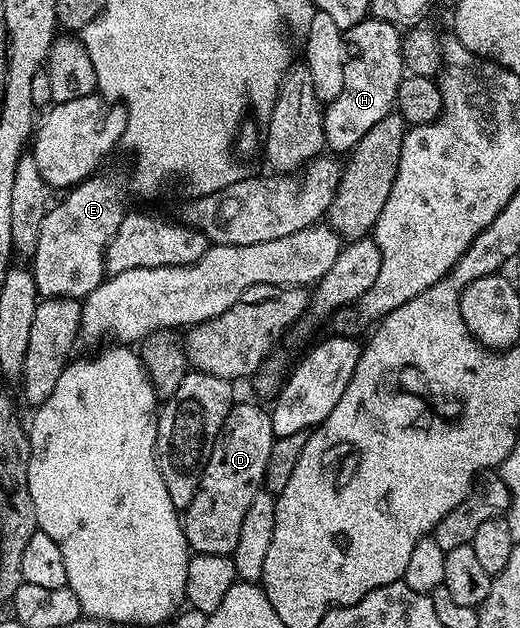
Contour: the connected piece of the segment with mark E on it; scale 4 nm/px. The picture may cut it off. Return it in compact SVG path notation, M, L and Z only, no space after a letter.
M93 174L82 183L67 192L68 195L60 204L49 206L46 217L42 221L42 233L38 233L38 249L31 256L30 270L36 282L37 292L45 299L78 299L94 290L106 278L104 270L104 254L118 233L118 225L122 225L126 214L124 207L124 187L116 175Z

